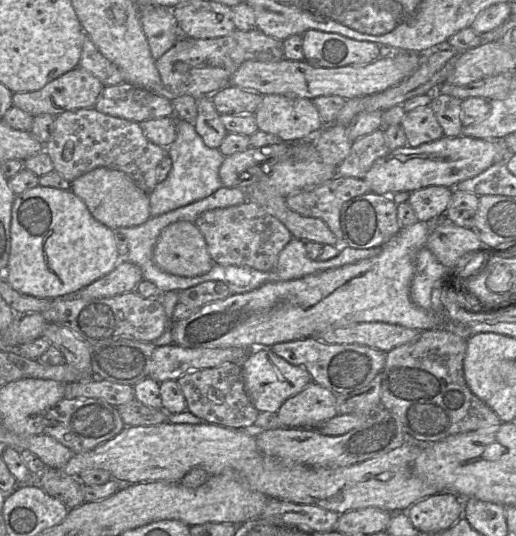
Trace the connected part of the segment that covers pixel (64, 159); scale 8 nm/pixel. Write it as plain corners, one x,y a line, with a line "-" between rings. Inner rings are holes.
94,107
69,110
56,116
54,131
45,144
44,150
50,156
54,164
54,170
69,182
73,182
76,178
95,168
106,167
126,173
148,194
158,184
157,167
167,155
167,148
151,142
145,136
139,123
104,114

